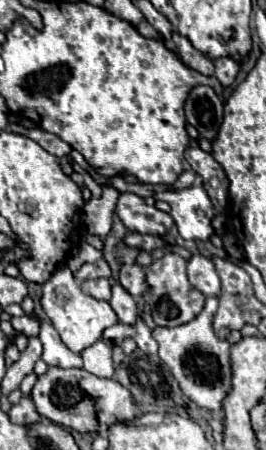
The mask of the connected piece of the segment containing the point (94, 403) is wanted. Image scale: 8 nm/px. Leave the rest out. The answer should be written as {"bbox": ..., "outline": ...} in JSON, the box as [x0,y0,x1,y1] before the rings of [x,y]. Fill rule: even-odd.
{"bbox":[31,367,139,433],"outline":[[[49,367],[47,373],[37,377],[37,383],[31,389],[31,399],[39,415],[45,415],[67,429],[77,429],[79,433],[105,433],[109,425],[117,421],[131,421],[139,415],[133,405],[133,397],[129,397],[129,391],[121,383],[95,377],[85,369]]]}

